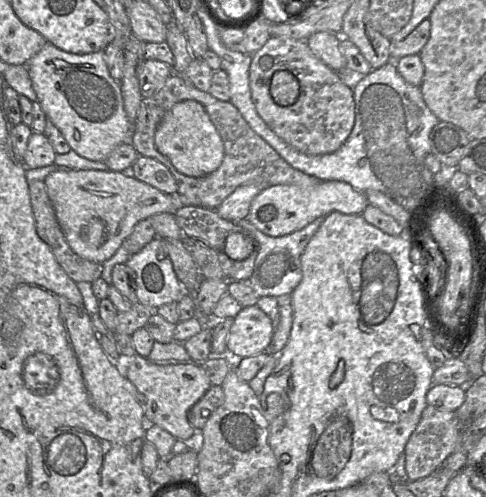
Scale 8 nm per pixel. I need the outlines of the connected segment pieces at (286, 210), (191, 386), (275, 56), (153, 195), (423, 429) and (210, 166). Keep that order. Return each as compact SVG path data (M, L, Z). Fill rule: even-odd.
M320 181L311 186L280 184L265 188L253 199L247 219L264 234L280 237L301 230L317 218L325 217L333 211L362 215L368 204L364 192L343 181Z
M135 355L128 360L126 377L134 384L142 397L145 416L177 440L190 441L190 443L194 443L202 429L196 429L189 423L188 411L212 386L201 364L196 362L156 364L140 355Z
M270 36L264 46L252 54L249 69L249 84L252 101L257 113L268 127L282 140L307 155L323 155L338 150L350 135L355 121L353 86L355 79L345 80L314 55L306 41L281 36ZM277 71L289 71L299 82L297 101L289 106L276 104L270 94L272 76Z
M56 170L49 173L43 182L67 243L77 255L97 263L110 259L141 220L158 213L174 213L183 206L177 204L173 195L137 180L130 172Z
M427 405L404 449L408 479L416 481L433 473L457 449L461 431L462 423L456 411L442 411Z
M184 100L169 109L155 132L157 150L183 175L202 177L216 171L224 157L222 139L202 104Z

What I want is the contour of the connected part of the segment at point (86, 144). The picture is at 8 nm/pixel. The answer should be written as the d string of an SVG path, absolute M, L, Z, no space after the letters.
M46 42L41 50L30 58L26 67L37 102L72 151L88 160L104 161L117 146L129 141L133 123L124 110L121 84L111 77L103 51L74 54Z

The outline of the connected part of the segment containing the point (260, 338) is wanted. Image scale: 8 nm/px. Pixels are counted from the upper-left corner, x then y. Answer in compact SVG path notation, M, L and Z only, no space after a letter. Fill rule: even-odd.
M257 305L243 307L233 318L227 340L232 360L269 352L274 327L269 316Z

